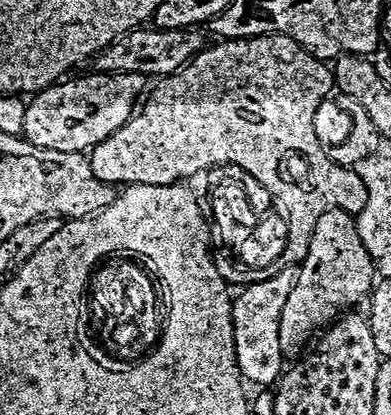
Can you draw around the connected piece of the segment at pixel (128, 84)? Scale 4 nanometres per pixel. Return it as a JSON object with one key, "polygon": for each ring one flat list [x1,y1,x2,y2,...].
{"polygon":[[94,71,88,73,88,77,79,77,76,81,60,80,58,83,50,85,48,89,34,94,27,101,22,131,22,136,26,141,37,147,45,147,53,151,86,154,97,143,109,139,109,135,113,135,113,131,117,131,129,120,144,96,144,77,139,73,96,73]]}

